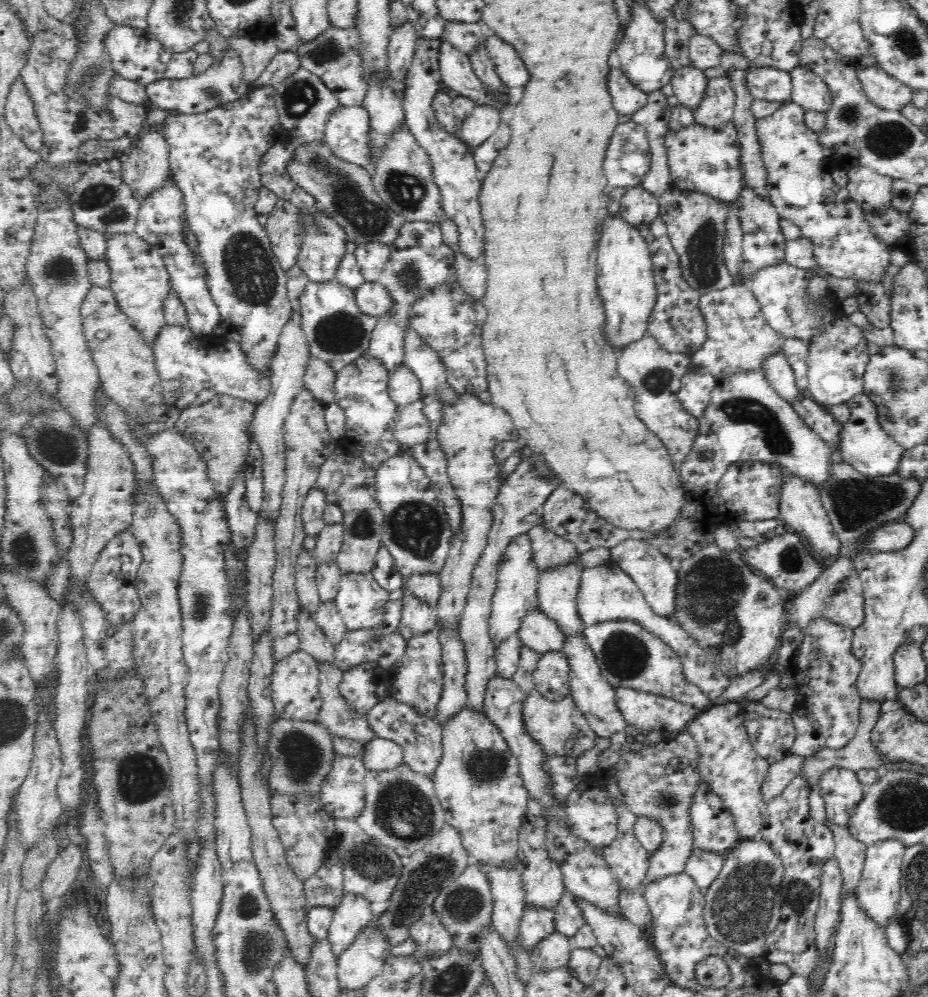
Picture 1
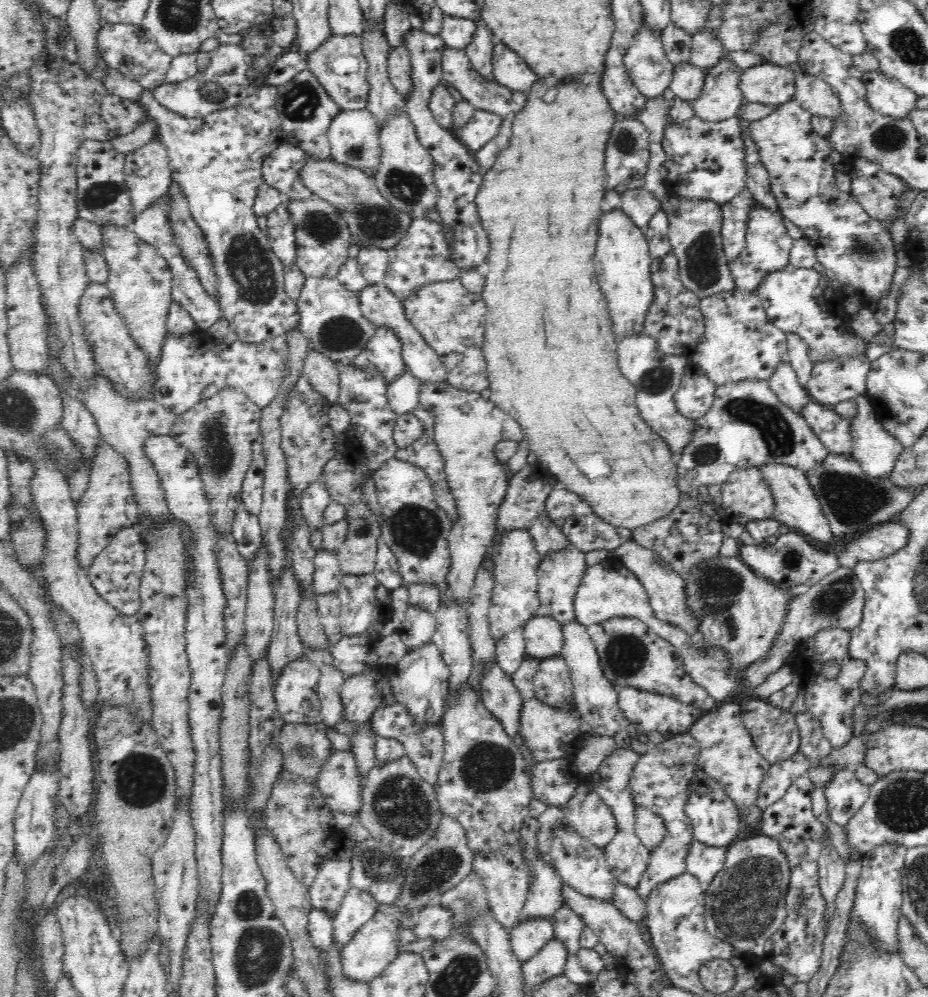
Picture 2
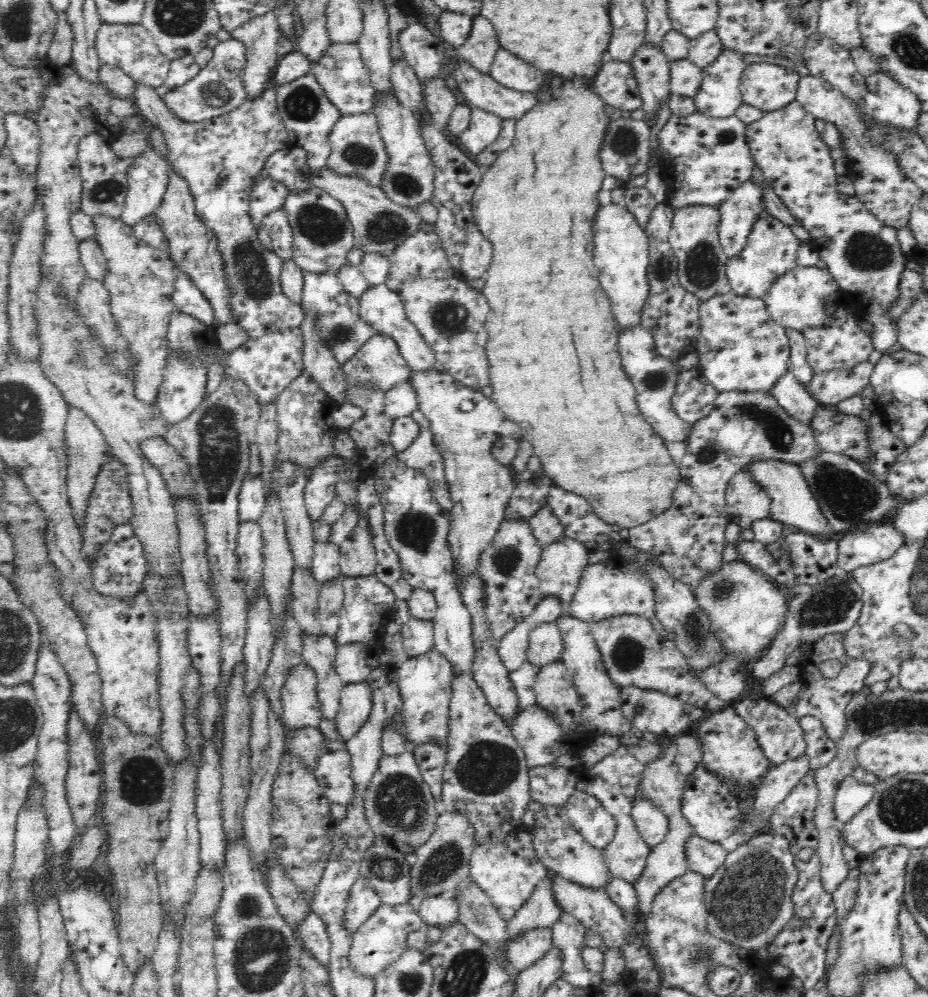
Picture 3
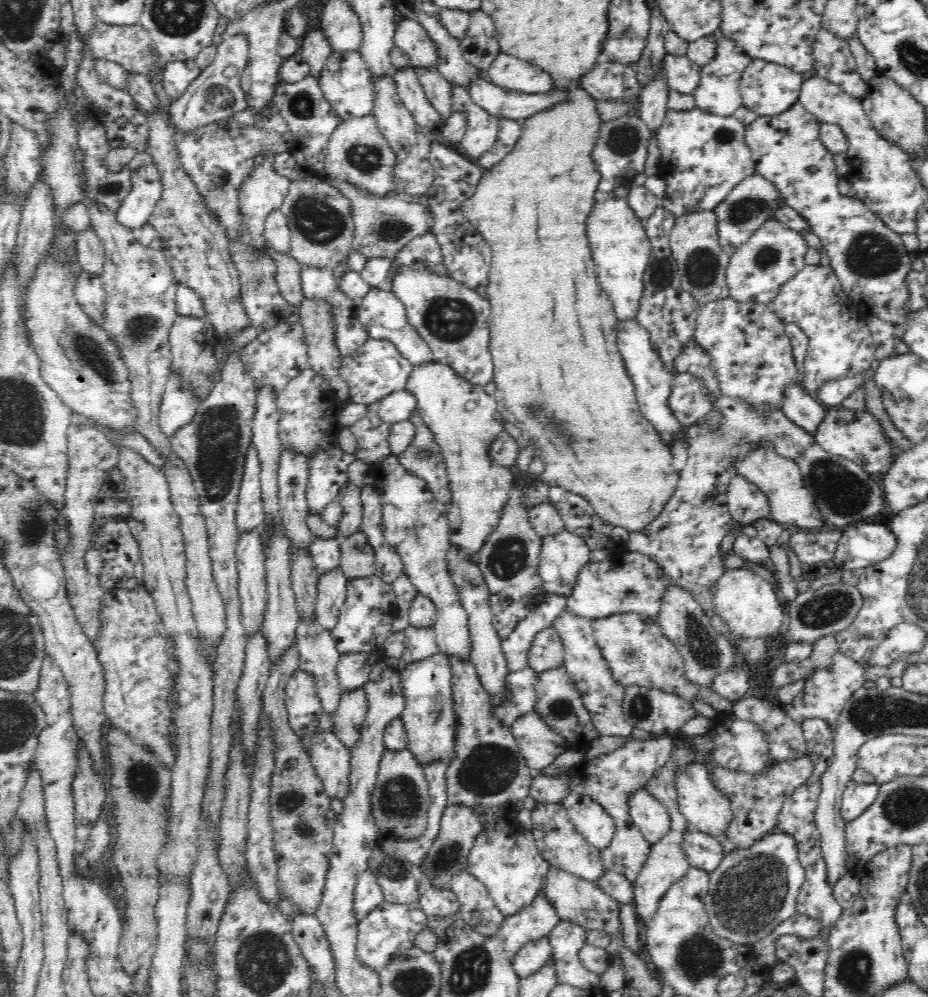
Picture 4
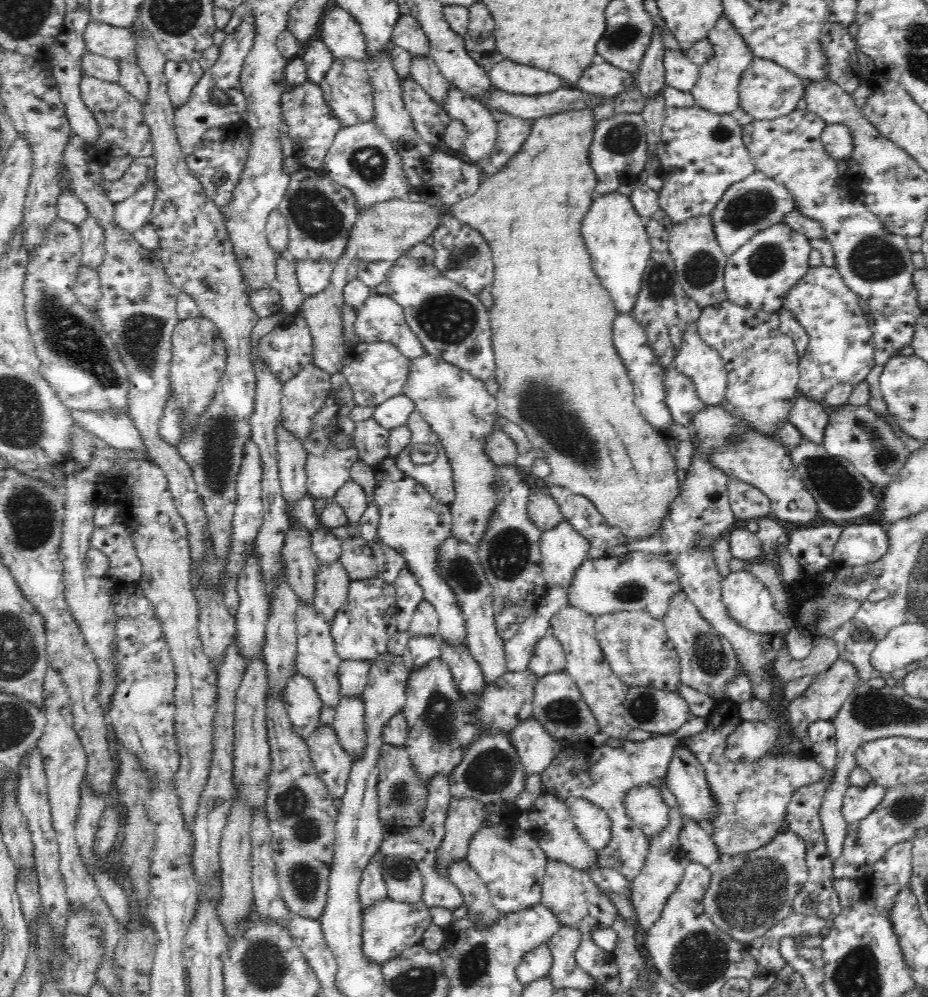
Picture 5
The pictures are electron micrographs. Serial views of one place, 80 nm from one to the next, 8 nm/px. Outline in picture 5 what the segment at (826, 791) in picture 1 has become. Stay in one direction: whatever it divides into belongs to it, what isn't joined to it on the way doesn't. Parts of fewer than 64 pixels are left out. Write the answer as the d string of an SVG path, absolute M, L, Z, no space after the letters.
M874 782L861 787L850 785L841 810L847 824L865 819L882 802L884 793L885 787Z

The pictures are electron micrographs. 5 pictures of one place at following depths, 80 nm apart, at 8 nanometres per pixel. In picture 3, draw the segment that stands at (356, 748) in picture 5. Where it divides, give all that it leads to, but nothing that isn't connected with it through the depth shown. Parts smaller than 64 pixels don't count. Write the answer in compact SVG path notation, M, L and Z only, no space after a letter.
M368 681L345 684L341 690L340 708L335 722L345 743L358 734L372 710L372 689Z

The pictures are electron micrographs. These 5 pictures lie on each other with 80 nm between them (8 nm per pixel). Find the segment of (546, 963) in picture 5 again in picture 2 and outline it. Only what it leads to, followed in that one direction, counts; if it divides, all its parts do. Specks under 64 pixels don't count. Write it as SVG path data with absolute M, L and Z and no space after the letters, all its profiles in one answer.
M526 917L512 930L510 944L520 964L532 956L555 936L553 919L550 917Z

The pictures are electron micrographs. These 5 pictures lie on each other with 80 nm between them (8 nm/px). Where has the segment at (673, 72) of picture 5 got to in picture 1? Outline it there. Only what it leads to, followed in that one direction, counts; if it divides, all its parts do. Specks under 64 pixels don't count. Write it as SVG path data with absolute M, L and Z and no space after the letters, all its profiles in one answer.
M686 66L674 71L671 84L674 90L673 102L680 103L688 109L697 108L708 86L708 77L703 70L694 66Z

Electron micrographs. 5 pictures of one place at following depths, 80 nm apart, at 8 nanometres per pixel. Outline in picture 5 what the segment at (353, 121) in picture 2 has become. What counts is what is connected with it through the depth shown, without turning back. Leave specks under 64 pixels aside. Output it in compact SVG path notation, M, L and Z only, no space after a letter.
M375 120L358 126L342 128L328 150L322 171L336 183L348 188L356 197L358 210L367 209L374 203L392 199L410 199L414 192L404 175L402 156L382 134Z

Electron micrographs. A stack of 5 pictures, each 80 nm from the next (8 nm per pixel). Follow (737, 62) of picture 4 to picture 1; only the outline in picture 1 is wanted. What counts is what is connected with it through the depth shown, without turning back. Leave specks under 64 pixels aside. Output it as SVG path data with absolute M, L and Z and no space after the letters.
M727 73L717 78L708 78L706 94L697 108L693 109L696 124L720 129L732 122L736 108L736 95Z

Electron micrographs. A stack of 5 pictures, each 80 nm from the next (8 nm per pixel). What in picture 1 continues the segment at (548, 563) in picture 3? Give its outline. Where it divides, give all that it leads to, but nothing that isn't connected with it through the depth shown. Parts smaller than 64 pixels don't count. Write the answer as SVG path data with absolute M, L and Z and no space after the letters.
M579 559L539 573L537 592L540 610L558 624L566 637L580 637L586 628L577 606L583 570Z

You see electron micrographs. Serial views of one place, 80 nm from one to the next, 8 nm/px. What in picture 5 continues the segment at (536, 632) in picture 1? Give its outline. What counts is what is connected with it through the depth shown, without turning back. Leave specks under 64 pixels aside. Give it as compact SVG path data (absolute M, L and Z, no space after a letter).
M548 628L548 632L535 644L529 668L537 678L552 672L565 671L566 658L563 646L554 637L552 628Z

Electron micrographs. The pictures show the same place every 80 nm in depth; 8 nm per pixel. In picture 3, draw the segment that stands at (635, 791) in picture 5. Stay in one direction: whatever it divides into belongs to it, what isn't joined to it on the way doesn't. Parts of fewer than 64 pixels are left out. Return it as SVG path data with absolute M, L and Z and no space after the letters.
M636 796L631 815L642 838L651 848L666 838L669 820L659 807L654 806L649 800Z

